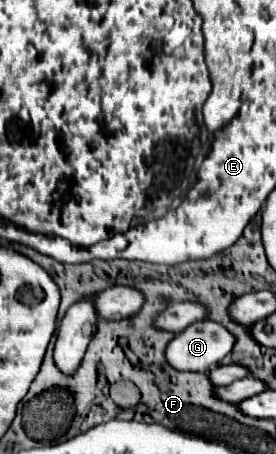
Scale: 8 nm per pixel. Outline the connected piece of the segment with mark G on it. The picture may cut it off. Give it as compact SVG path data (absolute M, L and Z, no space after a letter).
M210 319L196 321L182 333L176 333L166 347L166 361L176 371L204 373L218 365L234 345L234 337Z

